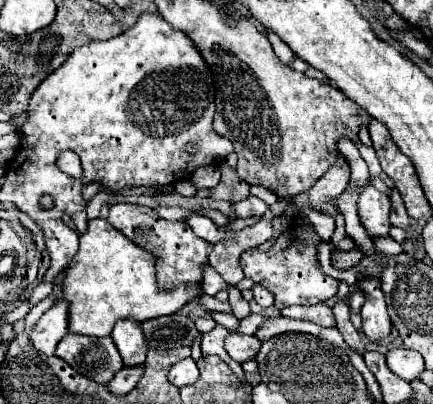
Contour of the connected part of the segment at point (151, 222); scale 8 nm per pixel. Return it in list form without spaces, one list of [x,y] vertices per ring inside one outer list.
[[[114,204],[110,206],[108,222],[124,232],[132,242],[144,246],[146,250],[158,254],[158,282],[160,288],[172,288],[186,282],[200,282],[202,280],[202,266],[208,264],[210,242],[198,238],[186,222],[170,222],[156,214],[156,210],[138,206],[138,204]]]

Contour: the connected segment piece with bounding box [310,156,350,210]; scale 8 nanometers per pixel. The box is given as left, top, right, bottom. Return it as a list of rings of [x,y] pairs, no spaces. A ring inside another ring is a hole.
[[[338,156],[330,170],[310,188],[310,206],[316,210],[316,202],[324,202],[324,198],[334,198],[344,192],[350,182],[350,162],[344,156]]]

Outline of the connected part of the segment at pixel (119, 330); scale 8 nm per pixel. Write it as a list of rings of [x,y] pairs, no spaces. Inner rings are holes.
[[[132,320],[116,322],[116,326],[114,326],[110,336],[112,336],[122,360],[124,360],[124,366],[134,368],[134,366],[144,364],[148,346],[144,342],[140,322],[132,322]]]

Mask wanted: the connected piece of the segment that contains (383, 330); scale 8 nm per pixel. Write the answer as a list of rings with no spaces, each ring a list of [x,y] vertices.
[[[360,278],[358,280],[360,290],[366,294],[366,304],[362,306],[362,330],[368,340],[380,342],[384,336],[390,334],[392,322],[386,310],[384,294],[380,290],[380,280],[378,278]]]

